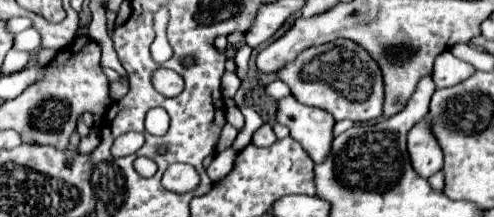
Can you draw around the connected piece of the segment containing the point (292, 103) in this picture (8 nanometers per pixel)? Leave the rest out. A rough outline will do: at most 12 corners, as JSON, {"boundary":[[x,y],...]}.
{"boundary":[[294,96],[278,100],[276,120],[322,162],[334,118]]}

